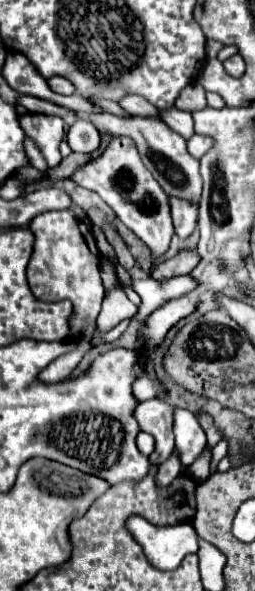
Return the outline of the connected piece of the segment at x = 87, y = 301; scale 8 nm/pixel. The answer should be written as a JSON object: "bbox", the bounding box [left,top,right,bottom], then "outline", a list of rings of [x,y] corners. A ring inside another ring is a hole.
{"bbox":[27,211,103,341],"outline":[[[47,211],[29,223],[35,235],[35,259],[29,261],[27,279],[39,281],[39,289],[59,289],[73,303],[69,329],[75,341],[91,341],[95,319],[101,311],[103,283],[99,277],[99,249],[89,235],[89,229],[71,211]]]}

